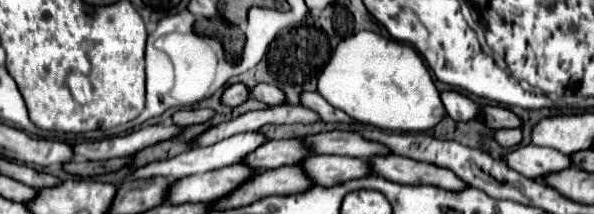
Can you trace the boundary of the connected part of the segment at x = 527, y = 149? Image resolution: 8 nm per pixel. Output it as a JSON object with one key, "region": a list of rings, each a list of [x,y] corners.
{"region":[[[534,144],[514,148],[504,160],[510,168],[524,174],[526,178],[544,178],[548,174],[556,174],[566,168],[572,168],[570,156],[554,148],[542,148]]]}

